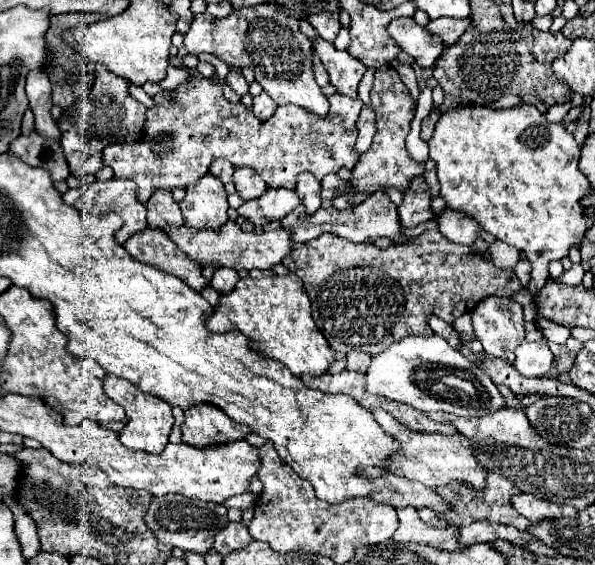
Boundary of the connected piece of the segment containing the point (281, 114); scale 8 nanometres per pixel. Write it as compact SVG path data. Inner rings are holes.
M189 70L189 74L193 76L191 84L179 86L175 90L165 90L153 98L155 106L147 110L145 136L137 144L111 144L103 150L103 164L113 168L115 178L129 178L137 184L139 202L145 204L159 188L175 190L197 184L199 178L207 174L211 162L217 158L225 158L233 166L249 166L257 170L269 188L295 188L295 178L303 172L311 172L317 180L323 180L323 176L337 172L339 168L351 170L357 164L359 152L355 150L355 142L359 130L355 122L363 108L363 102L359 98L345 98L343 94L329 96L331 108L325 118L301 110L299 106L287 104L279 106L269 120L261 122L251 108L245 108L241 102L231 104L225 100L221 84L213 84L209 78L197 74L197 70Z

